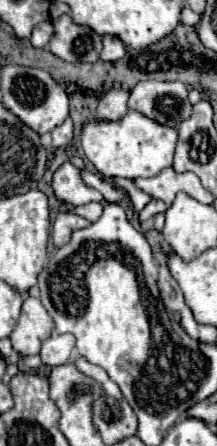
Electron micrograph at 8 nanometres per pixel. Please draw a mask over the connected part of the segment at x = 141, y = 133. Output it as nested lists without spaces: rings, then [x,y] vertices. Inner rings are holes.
[[[129,111],[119,121],[85,121],[81,135],[85,157],[95,165],[97,173],[101,173],[103,179],[123,177],[131,181],[137,177],[155,177],[165,167],[171,167],[175,141],[175,129],[159,125],[135,111]]]

